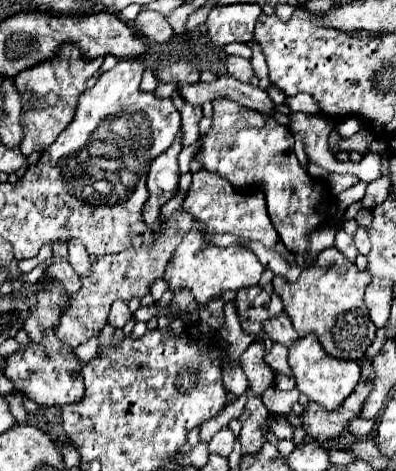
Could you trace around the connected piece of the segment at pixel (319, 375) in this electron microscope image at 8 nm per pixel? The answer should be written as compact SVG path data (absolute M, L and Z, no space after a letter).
M309 333L301 339L297 339L289 347L289 367L291 367L293 377L297 381L297 389L309 401L315 401L327 409L339 407L353 393L355 385L359 383L359 375L361 375L361 363L359 361L343 361L343 359L335 359L335 357L327 355L323 351L323 347L319 345L315 333Z

